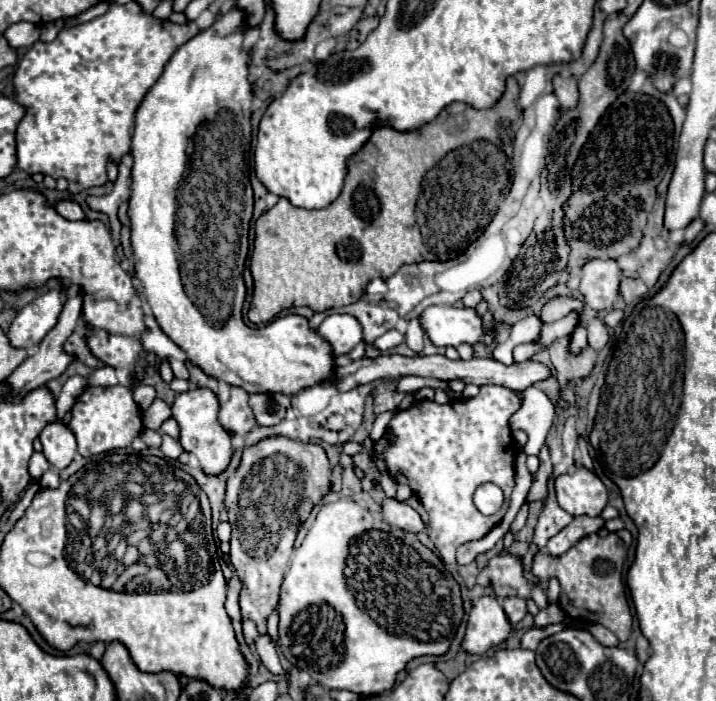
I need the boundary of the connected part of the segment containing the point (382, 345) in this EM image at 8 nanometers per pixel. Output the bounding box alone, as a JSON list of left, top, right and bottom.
[373,330,403,352]

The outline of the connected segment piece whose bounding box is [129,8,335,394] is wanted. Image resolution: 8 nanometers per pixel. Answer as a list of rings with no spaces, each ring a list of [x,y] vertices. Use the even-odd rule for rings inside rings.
[[[231,8],[229,12],[223,12],[215,18],[213,26],[209,26],[205,32],[199,32],[195,38],[191,38],[187,44],[179,46],[169,62],[165,64],[163,74],[159,80],[151,86],[151,90],[145,94],[143,102],[139,104],[135,112],[135,132],[133,132],[133,168],[131,168],[131,198],[129,198],[129,220],[131,220],[131,248],[135,258],[135,276],[139,278],[143,286],[143,294],[161,326],[161,330],[183,348],[189,362],[205,370],[205,374],[223,380],[231,386],[239,386],[249,394],[255,392],[283,392],[283,394],[297,394],[309,386],[319,384],[323,376],[331,376],[331,368],[335,368],[331,352],[327,352],[327,344],[319,340],[319,334],[309,328],[307,320],[303,316],[283,316],[279,320],[269,322],[265,328],[249,328],[243,322],[242,309],[247,294],[247,286],[243,280],[245,262],[249,256],[249,228],[253,218],[253,188],[249,180],[249,144],[251,144],[251,100],[253,100],[253,86],[249,82],[249,50],[243,50],[243,12],[239,8]]]

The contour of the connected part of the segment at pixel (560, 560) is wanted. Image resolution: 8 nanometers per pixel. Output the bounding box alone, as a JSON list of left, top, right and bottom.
[531,534,631,642]

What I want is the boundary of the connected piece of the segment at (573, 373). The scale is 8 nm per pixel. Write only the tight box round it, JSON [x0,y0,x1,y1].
[549,336,597,388]

